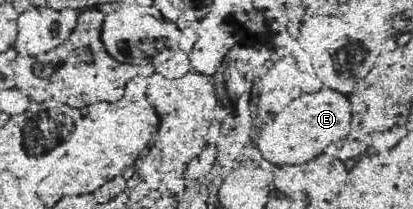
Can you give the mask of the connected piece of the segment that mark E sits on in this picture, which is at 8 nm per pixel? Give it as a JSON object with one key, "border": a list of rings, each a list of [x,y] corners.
{"border":[[[323,88],[313,94],[301,94],[283,112],[273,118],[273,124],[259,136],[259,152],[273,166],[303,166],[307,160],[323,154],[327,146],[341,142],[349,134],[353,106],[347,94]]]}

